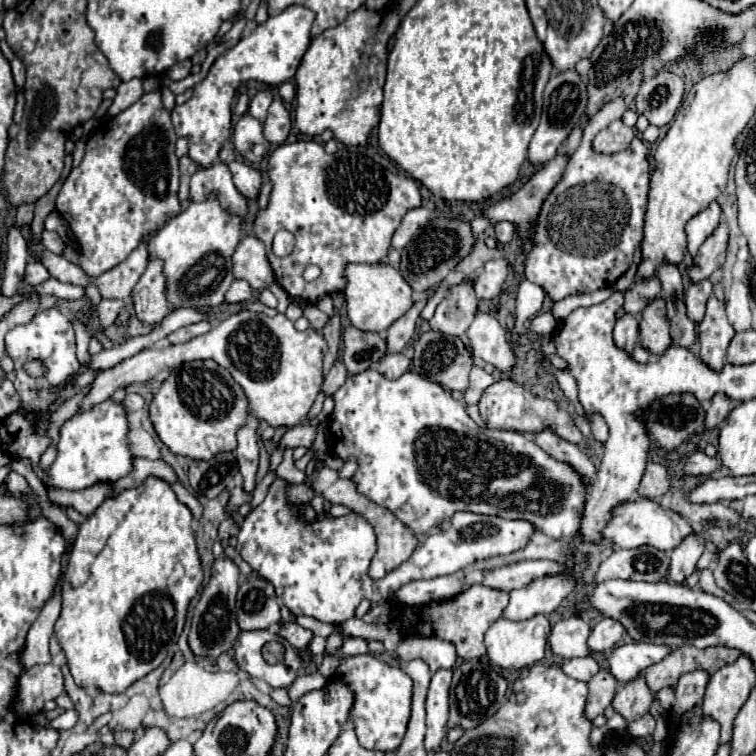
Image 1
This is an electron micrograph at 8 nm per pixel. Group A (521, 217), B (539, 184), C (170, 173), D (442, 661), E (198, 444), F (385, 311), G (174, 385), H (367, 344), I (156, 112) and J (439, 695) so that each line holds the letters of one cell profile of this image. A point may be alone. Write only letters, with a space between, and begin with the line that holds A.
A B
C I
D
E G
F
H
J

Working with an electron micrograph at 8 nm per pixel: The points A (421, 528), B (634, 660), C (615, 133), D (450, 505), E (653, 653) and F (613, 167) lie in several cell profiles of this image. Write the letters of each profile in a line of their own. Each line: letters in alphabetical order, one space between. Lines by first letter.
A D
B E
C
F

